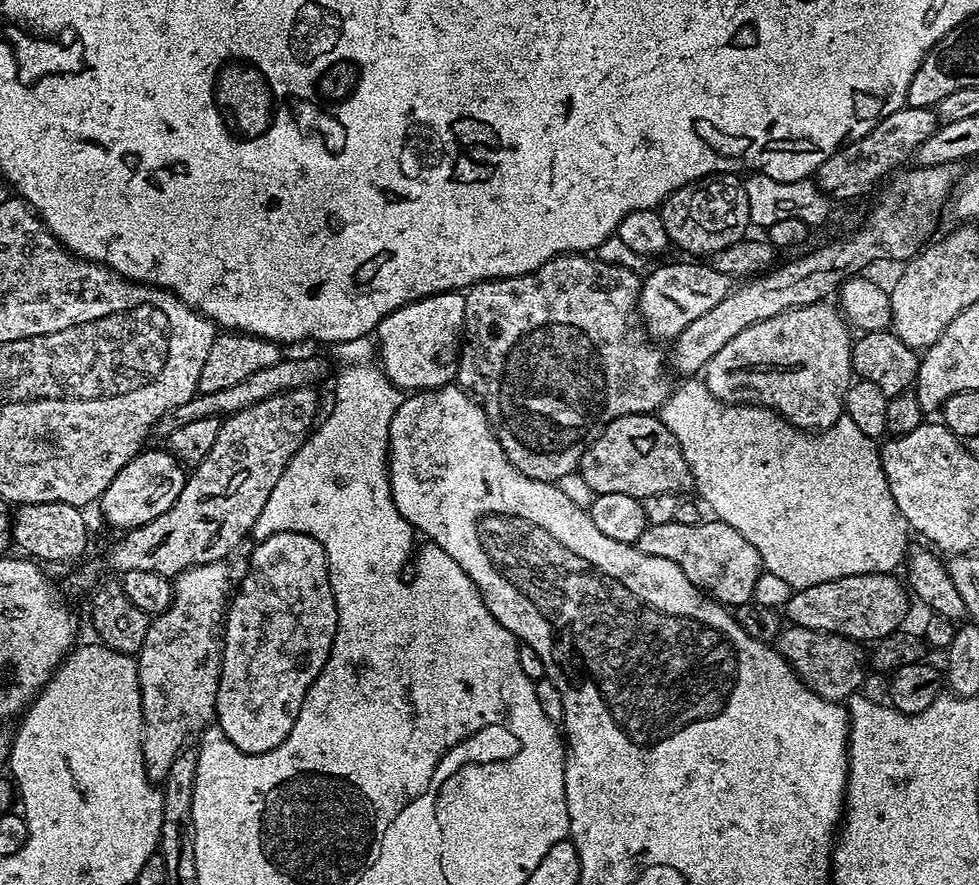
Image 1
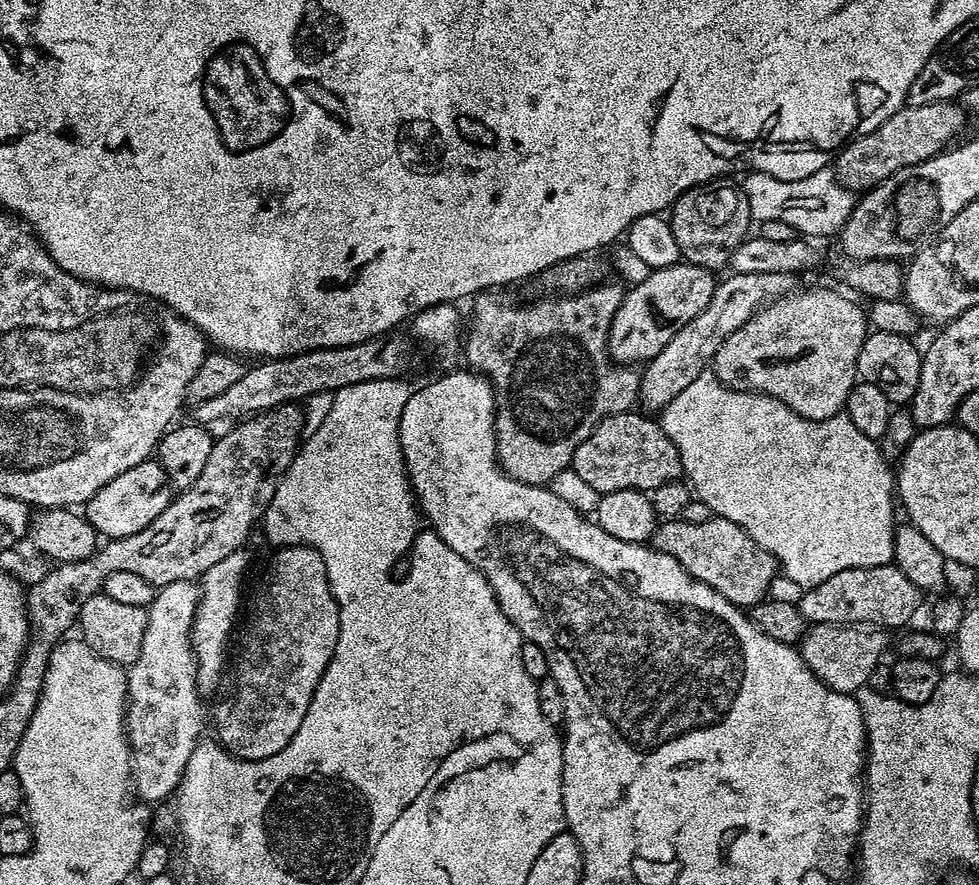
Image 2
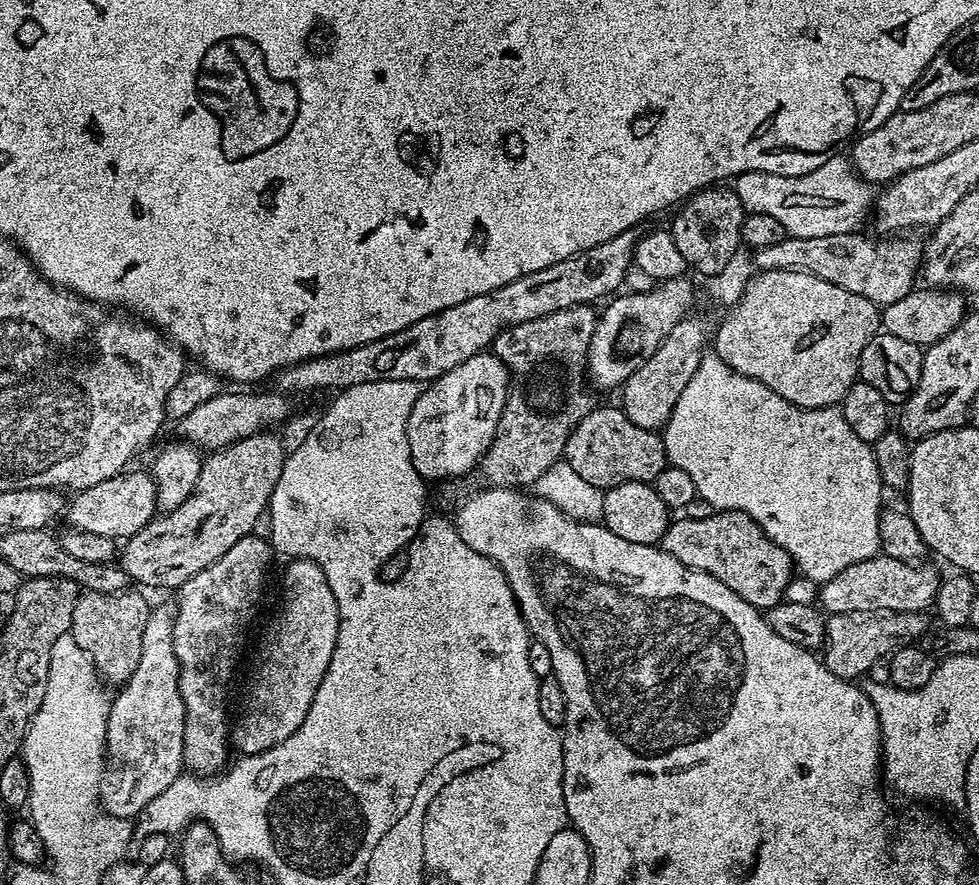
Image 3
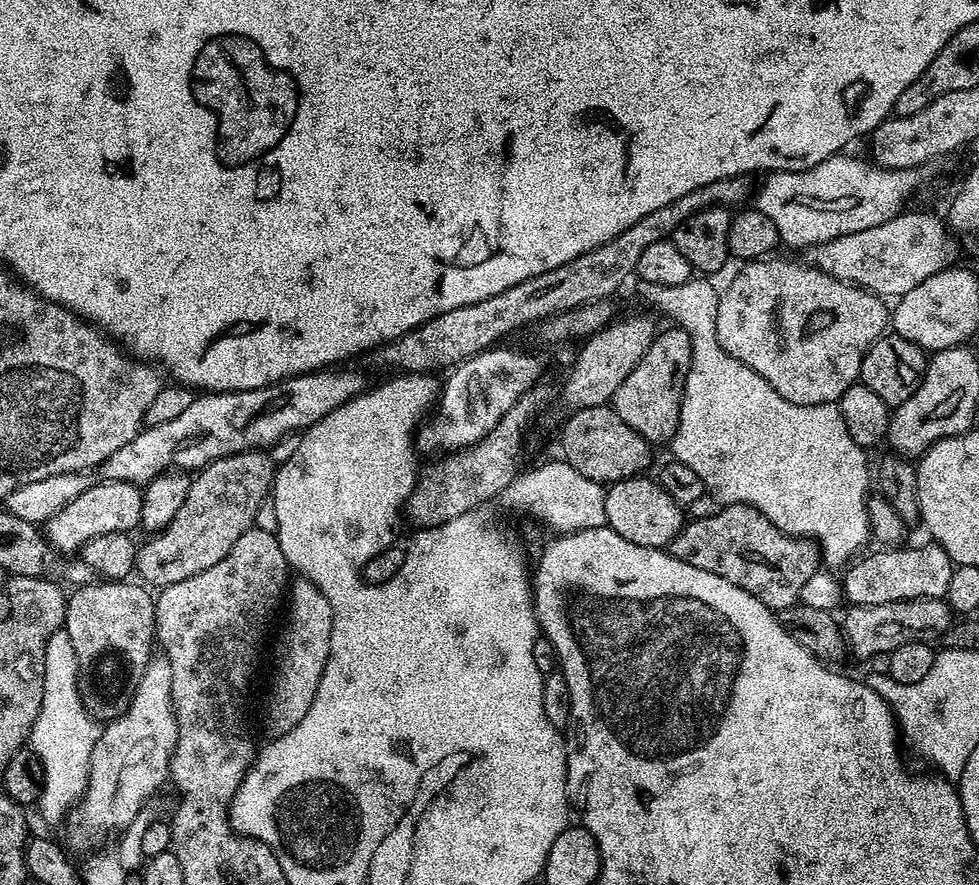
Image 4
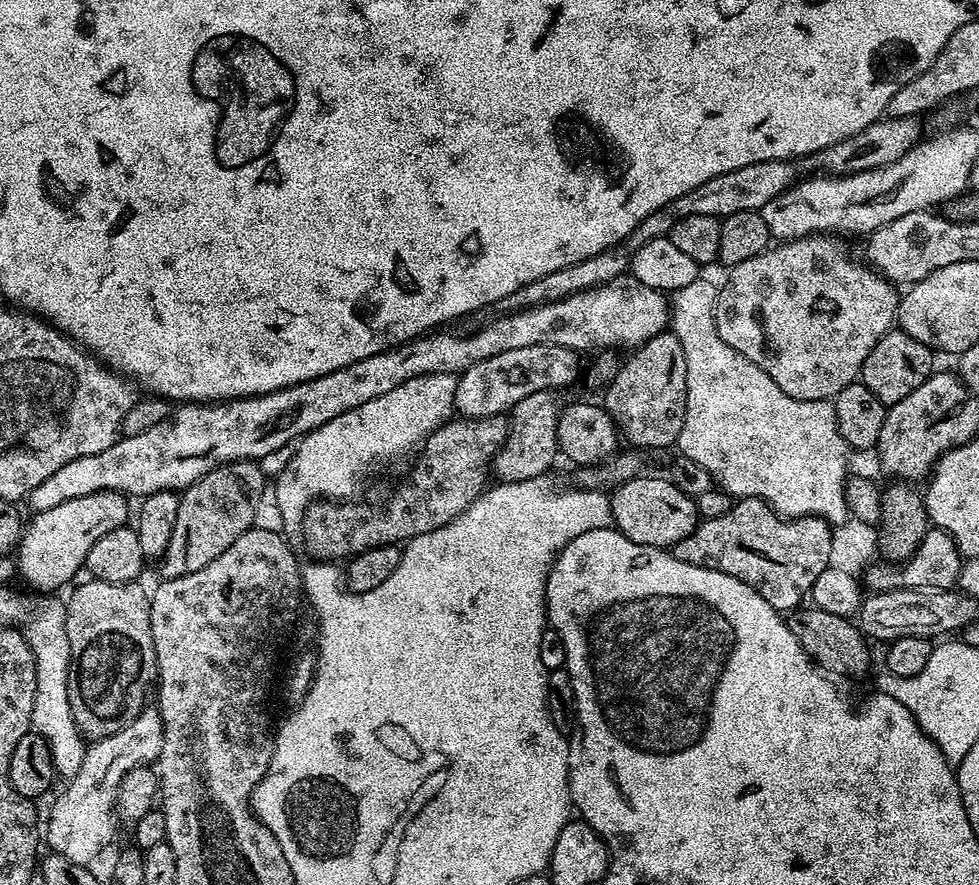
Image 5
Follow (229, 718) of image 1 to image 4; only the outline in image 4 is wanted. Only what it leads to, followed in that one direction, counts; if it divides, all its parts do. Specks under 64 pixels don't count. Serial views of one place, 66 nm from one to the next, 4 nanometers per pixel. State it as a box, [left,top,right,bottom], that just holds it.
[264,578,332,737]

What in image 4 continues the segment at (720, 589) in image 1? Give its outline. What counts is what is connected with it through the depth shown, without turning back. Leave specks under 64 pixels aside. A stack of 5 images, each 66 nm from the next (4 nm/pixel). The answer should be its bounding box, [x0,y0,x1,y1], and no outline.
[666,504,822,610]

